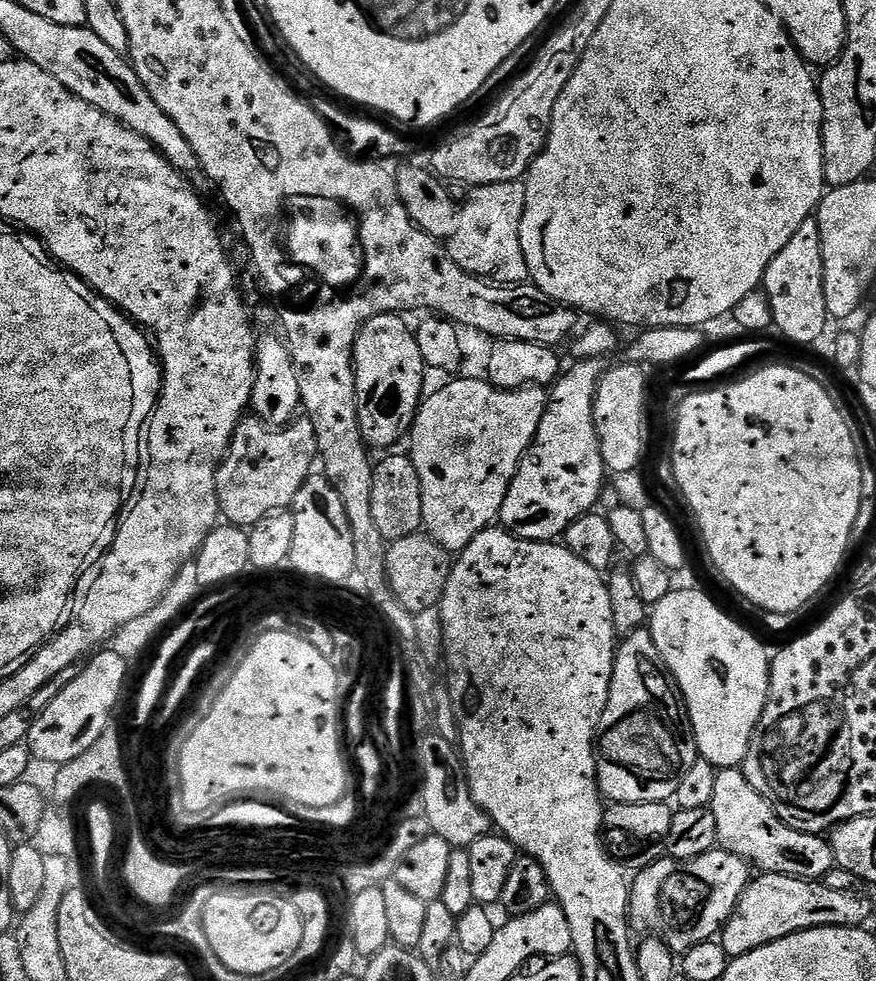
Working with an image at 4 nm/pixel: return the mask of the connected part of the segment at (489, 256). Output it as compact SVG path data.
M520 180L487 184L469 191L468 201L460 208L460 225L454 237L458 266L472 276L495 278L500 282L520 282L528 276L522 254L520 223L526 206L526 190Z

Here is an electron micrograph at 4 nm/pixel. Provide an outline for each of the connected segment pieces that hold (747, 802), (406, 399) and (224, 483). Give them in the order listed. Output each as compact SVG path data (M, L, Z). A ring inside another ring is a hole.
M722 768L717 771L714 782L714 798L710 807L716 823L717 845L723 851L742 858L753 869L760 868L756 870L761 873L773 872L803 880L823 881L825 874L830 869L837 867L831 843L823 835L806 834L786 826L786 822L782 822L782 818L778 818L772 803L766 798L762 798L762 794L758 794L758 790L754 790L754 786L750 786L750 782L744 777L740 768Z
M383 312L367 320L354 342L352 365L356 371L356 397L360 438L369 449L392 450L400 439L407 437L416 420L416 412L426 395L424 355L416 341L415 331L403 315Z
M255 418L241 420L232 444L224 455L224 461L216 472L216 493L220 503L221 517L238 528L251 530L267 516L291 509L298 490L302 490L309 476L313 475L312 463L315 465L317 460L314 426L306 418L295 419L286 428L270 428Z

